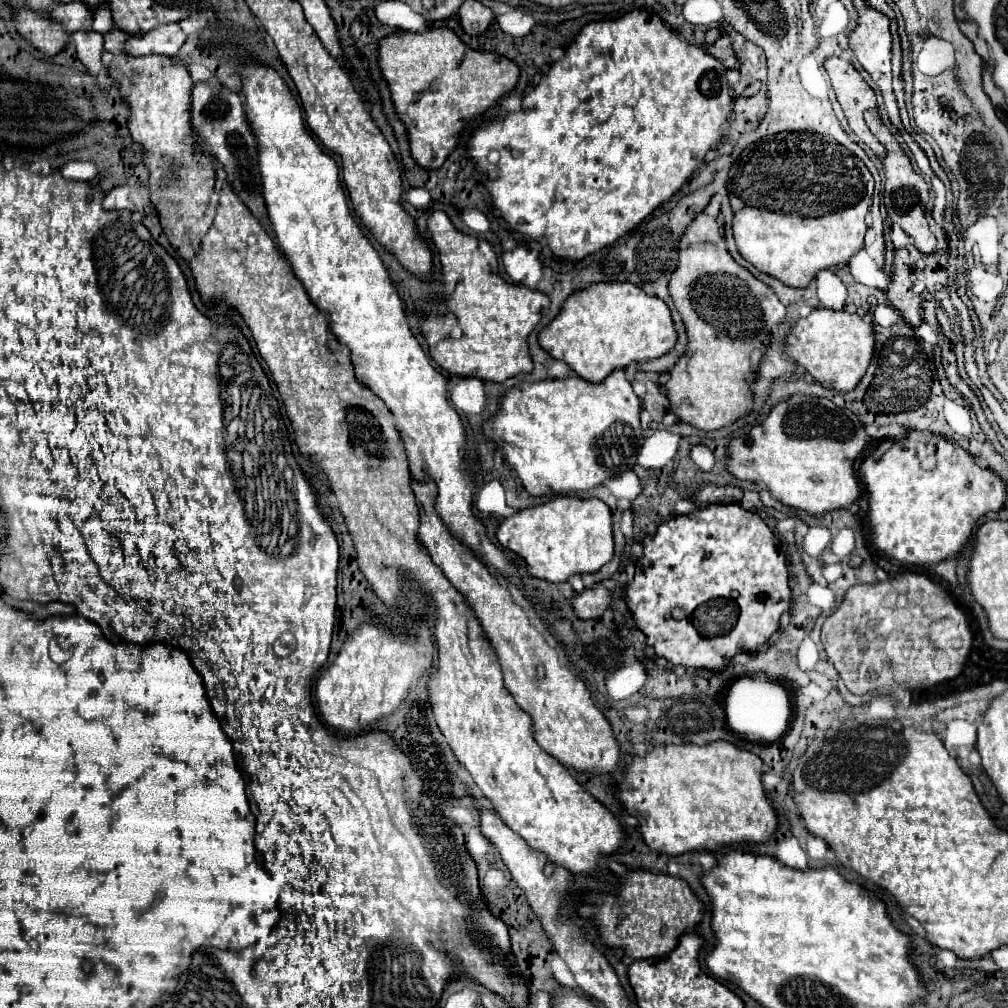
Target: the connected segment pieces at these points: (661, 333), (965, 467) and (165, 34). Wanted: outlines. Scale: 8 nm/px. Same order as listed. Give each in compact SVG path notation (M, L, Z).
M603 282L603 284L589 284L583 292L575 292L569 296L559 314L553 322L549 322L539 332L541 348L555 360L565 362L579 378L589 382L601 382L607 374L617 368L625 368L629 362L643 362L651 358L659 358L667 354L677 340L677 332L673 328L671 312L661 298L645 294L639 286L631 282Z
M909 430L901 438L883 440L861 462L859 478L867 490L869 528L873 546L885 552L887 556L897 558L899 562L915 566L933 566L941 560L959 554L971 536L973 524L987 512L1001 510L1007 500L1007 486L999 476L995 476L995 472L979 468L973 462L973 456L955 442L921 430Z
M163 24L153 28L143 36L133 36L125 44L125 52L129 56L147 56L147 54L163 54L173 56L173 48L181 48L187 40L187 34L179 24Z

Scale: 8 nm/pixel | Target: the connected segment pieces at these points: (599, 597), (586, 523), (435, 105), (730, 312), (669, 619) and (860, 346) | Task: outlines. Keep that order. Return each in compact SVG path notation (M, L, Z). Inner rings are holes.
M595 584L591 588L585 588L581 594L577 594L571 600L571 606L577 614L577 618L587 620L587 618L599 618L603 614L603 610L609 606L611 596L609 590L603 588L601 584Z
M555 496L545 504L519 510L499 524L497 540L525 562L533 578L547 582L565 582L573 574L597 572L613 558L611 514L597 498Z
M427 28L425 32L399 30L381 38L379 68L385 82L389 84L397 116L407 128L411 156L421 168L441 168L447 156L455 150L461 132L465 130L465 118L483 114L499 100L499 96L509 92L519 80L519 68L509 58L489 52L477 52L465 46L459 36L449 28Z
M703 212L695 216L683 232L677 268L669 278L669 294L685 324L687 350L669 370L665 392L681 422L707 432L725 428L751 410L753 372L749 352L765 346L769 330L787 316L773 290L733 260L719 230L715 220ZM755 332L759 332L759 338Z
M713 504L713 506L701 508L701 510L683 514L683 516L669 518L667 522L659 524L653 534L645 536L645 540L643 540L643 556L635 562L635 566L637 566L635 578L627 584L627 592L625 592L627 606L629 606L631 614L633 614L635 626L647 636L647 644L655 650L655 654L659 658L665 658L667 662L673 662L675 666L681 664L685 668L719 672L719 670L723 670L729 664L729 660L735 654L739 654L739 652L749 654L749 652L755 652L761 644L765 644L771 638L771 634L775 634L779 630L779 618L781 618L781 614L785 610L789 610L789 602L791 602L791 590L789 590L789 584L787 584L789 576L787 576L785 556L777 548L777 538L773 536L773 532L767 528L767 524L757 514L747 512L739 504ZM675 606L681 606L685 610L685 618L679 620L679 622L673 620L673 616L671 616L671 610Z
M817 308L791 326L783 344L789 348L789 358L803 366L821 386L837 392L851 392L871 364L875 332L873 324L863 322L857 314Z

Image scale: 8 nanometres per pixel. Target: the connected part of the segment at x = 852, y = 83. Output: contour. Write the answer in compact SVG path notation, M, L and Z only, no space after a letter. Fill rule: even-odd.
M831 56L825 60L825 70L831 78L831 86L837 94L837 100L843 108L843 114L849 122L849 128L859 136L861 142L865 142L879 158L885 156L885 148L879 144L879 140L869 132L863 112L867 108L877 108L875 92L869 88L869 84L861 78L861 74L851 66L851 62Z

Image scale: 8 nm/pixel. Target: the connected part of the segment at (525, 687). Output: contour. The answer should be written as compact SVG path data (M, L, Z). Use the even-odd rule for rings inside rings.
M427 476L421 482L413 478L411 488L415 492L419 508L419 534L417 540L431 556L433 564L439 566L445 578L465 596L467 604L473 608L483 636L497 654L499 666L503 670L503 684L507 692L515 698L519 708L531 716L533 736L539 746L557 758L563 766L573 766L575 770L591 772L611 772L619 762L619 744L605 716L597 710L591 700L589 690L583 680L577 678L567 664L561 660L559 650L549 646L539 628L529 620L527 612L517 606L505 586L501 586L479 562L473 552L451 534L447 526L439 520L435 512L435 484ZM543 664L545 676L537 676L537 666Z

